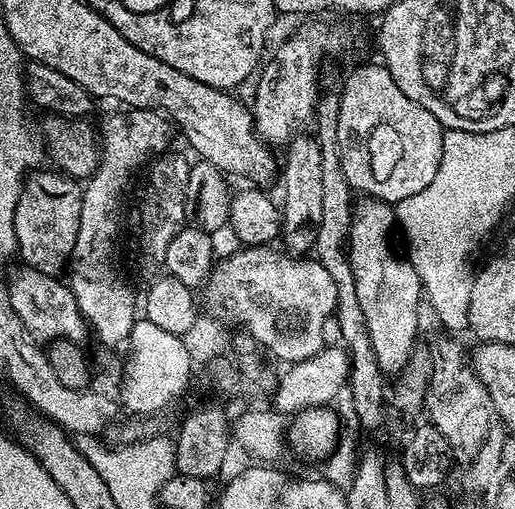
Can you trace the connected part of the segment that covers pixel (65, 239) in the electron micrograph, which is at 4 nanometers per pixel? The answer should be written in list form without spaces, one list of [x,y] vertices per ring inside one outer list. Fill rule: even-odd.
[[[39,168],[27,176],[22,187],[22,198],[16,203],[16,239],[18,253],[23,257],[25,264],[41,273],[61,274],[67,268],[70,256],[76,247],[76,237],[80,235],[80,207],[82,206],[83,186],[75,178],[66,176],[53,168]]]

